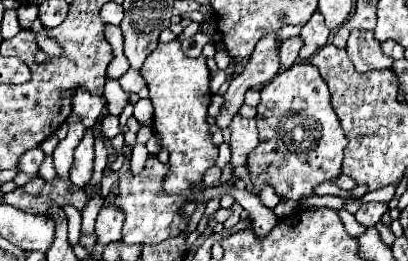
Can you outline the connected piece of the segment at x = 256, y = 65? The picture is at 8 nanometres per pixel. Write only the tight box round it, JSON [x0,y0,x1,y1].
[216,33,280,131]

